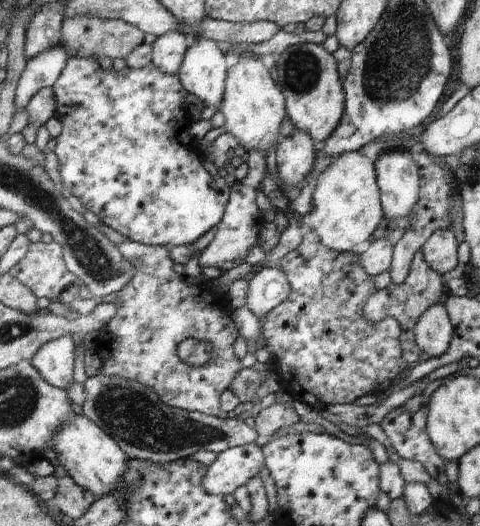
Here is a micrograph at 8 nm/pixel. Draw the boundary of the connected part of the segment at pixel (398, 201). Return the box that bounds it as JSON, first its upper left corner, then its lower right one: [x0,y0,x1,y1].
[374,150,420,219]

